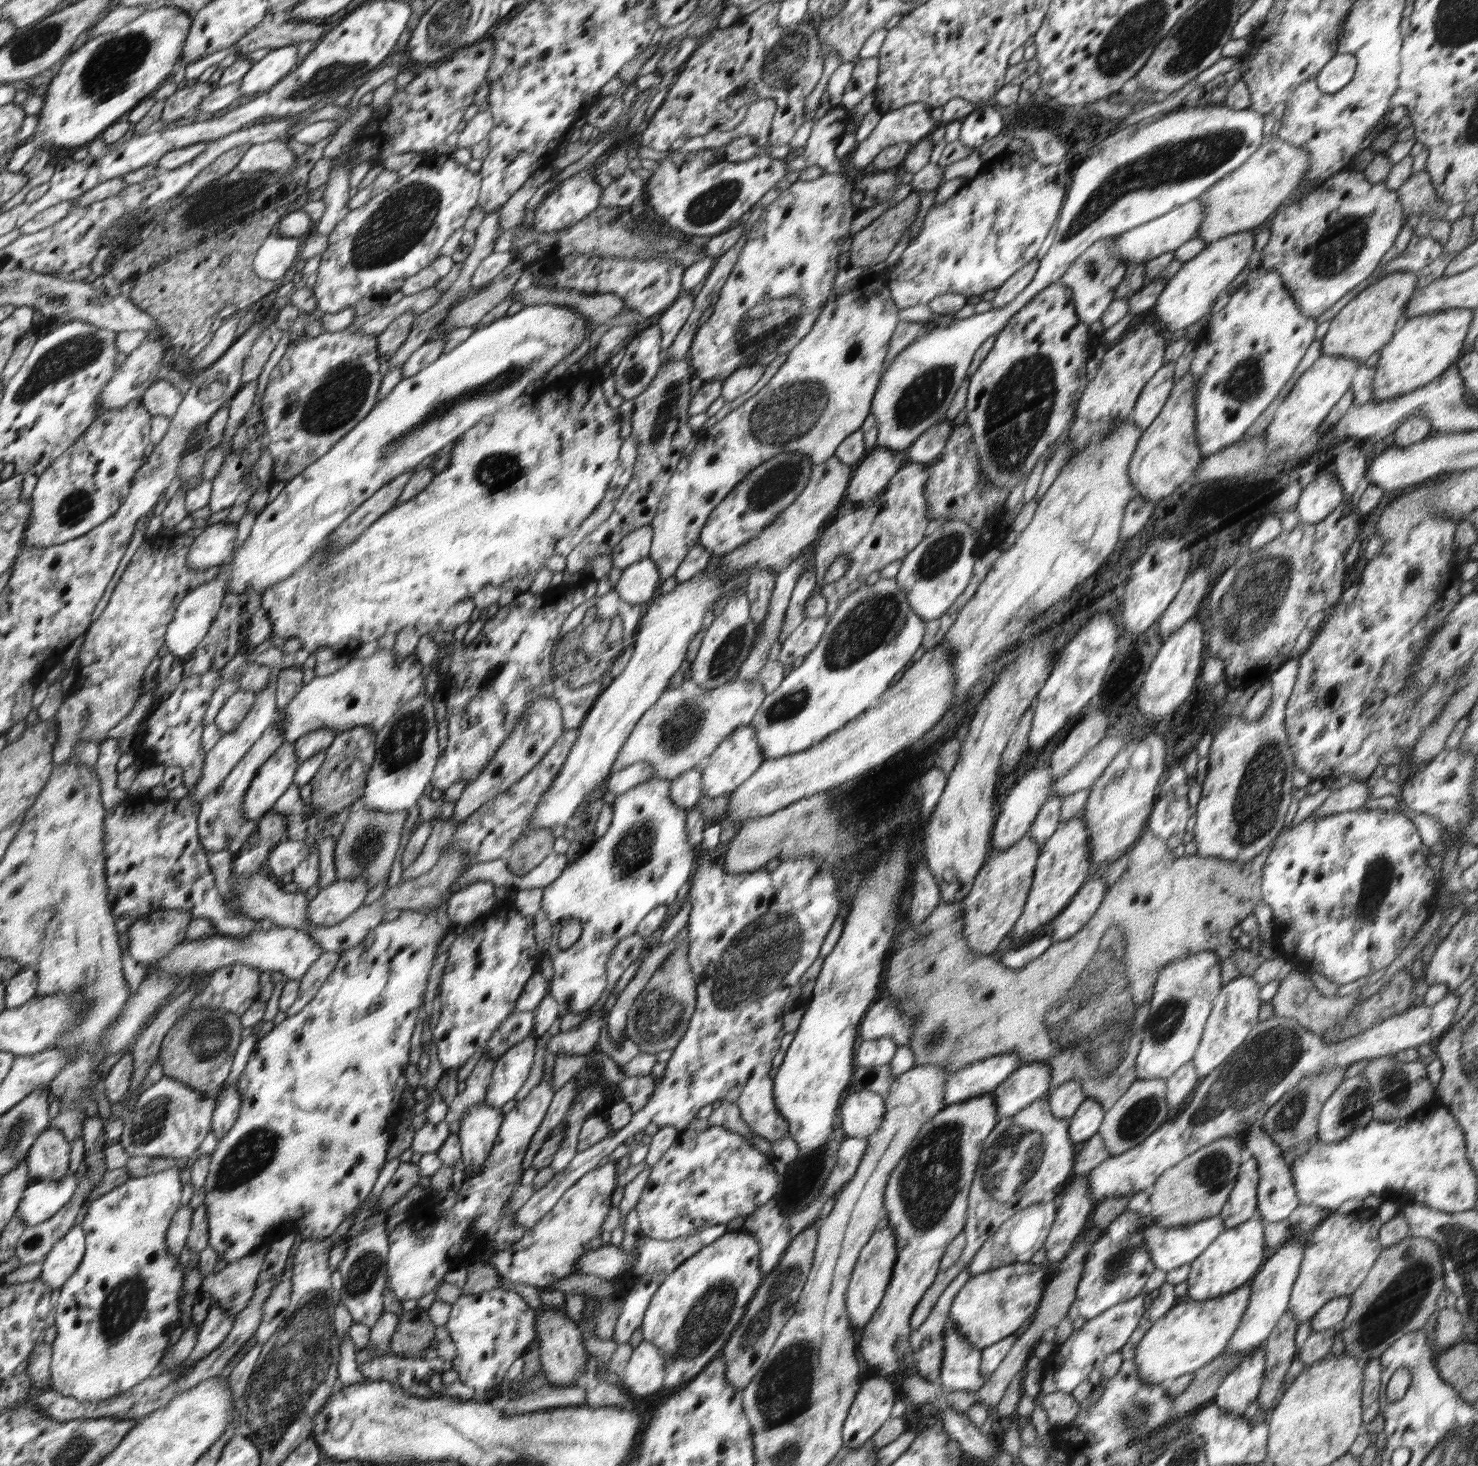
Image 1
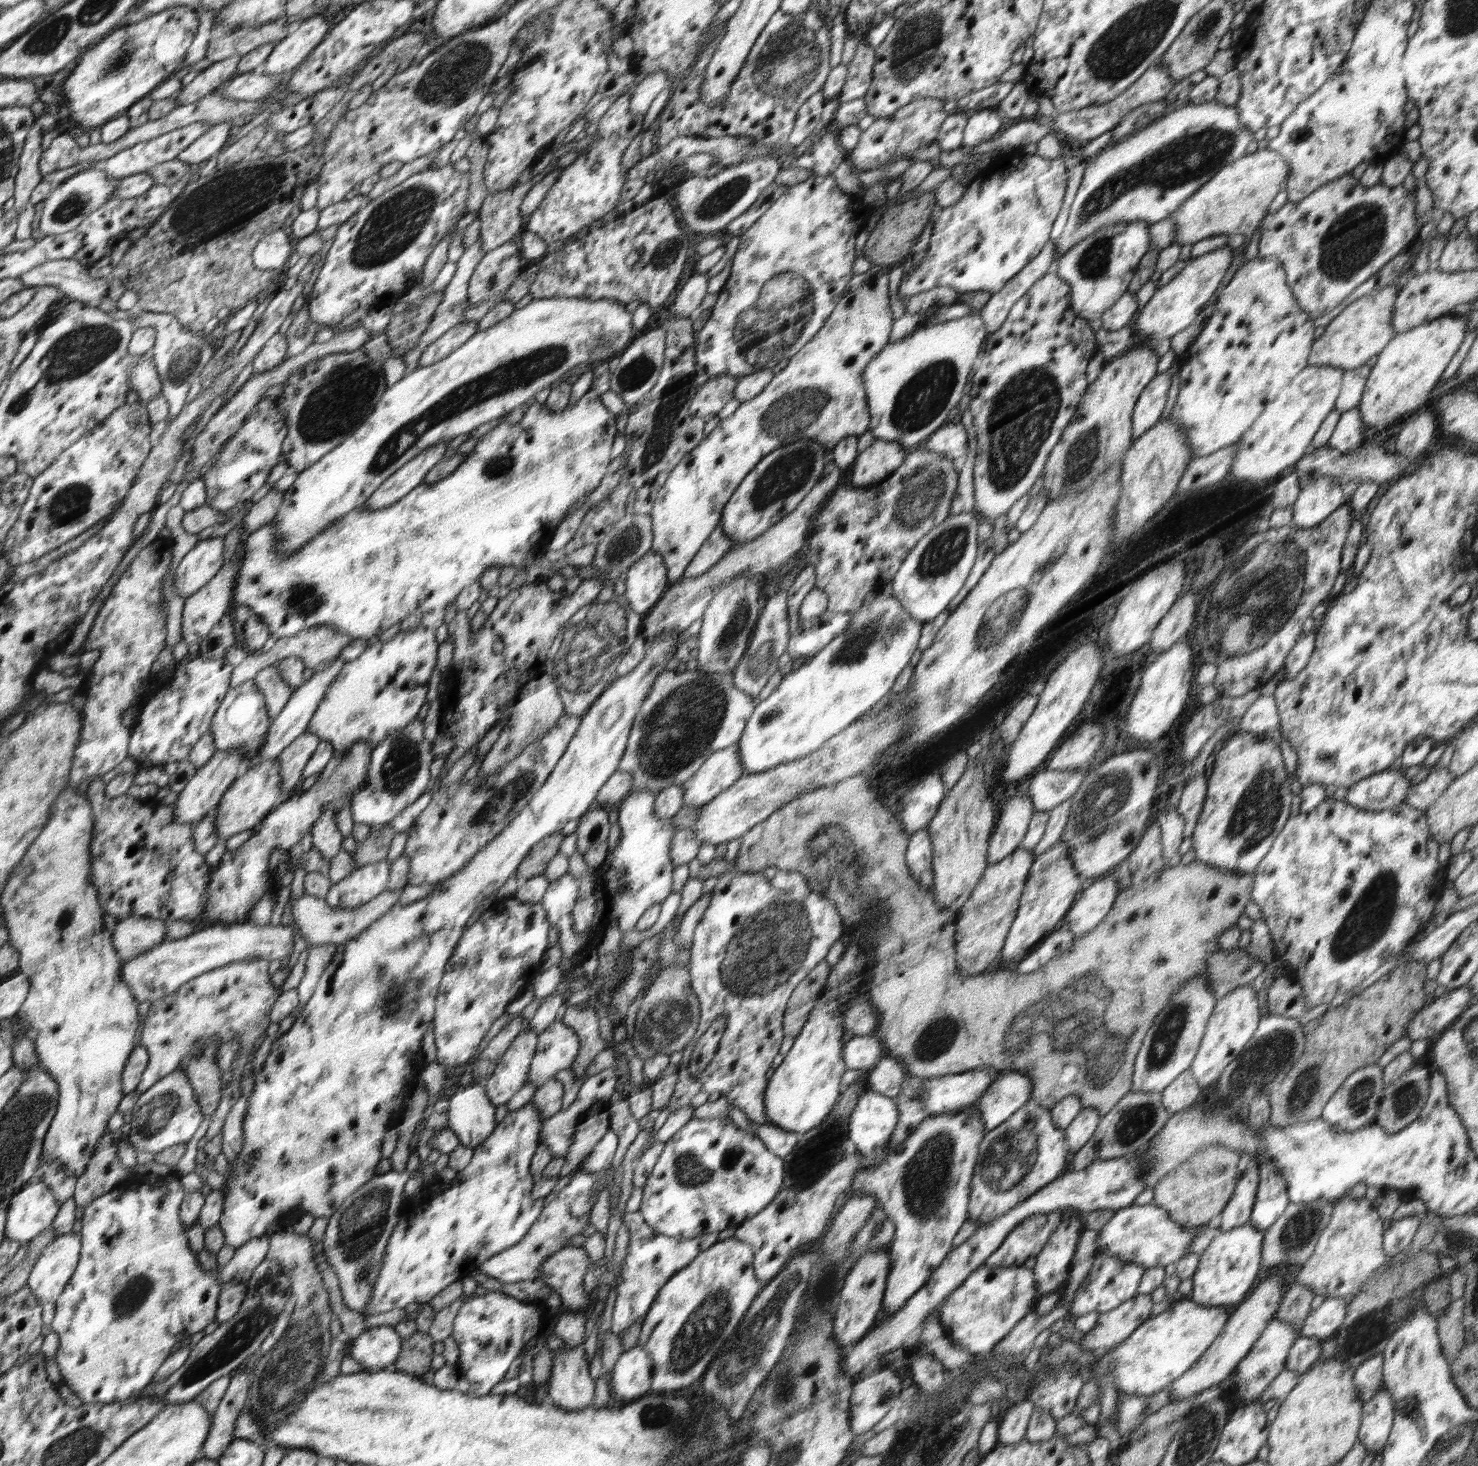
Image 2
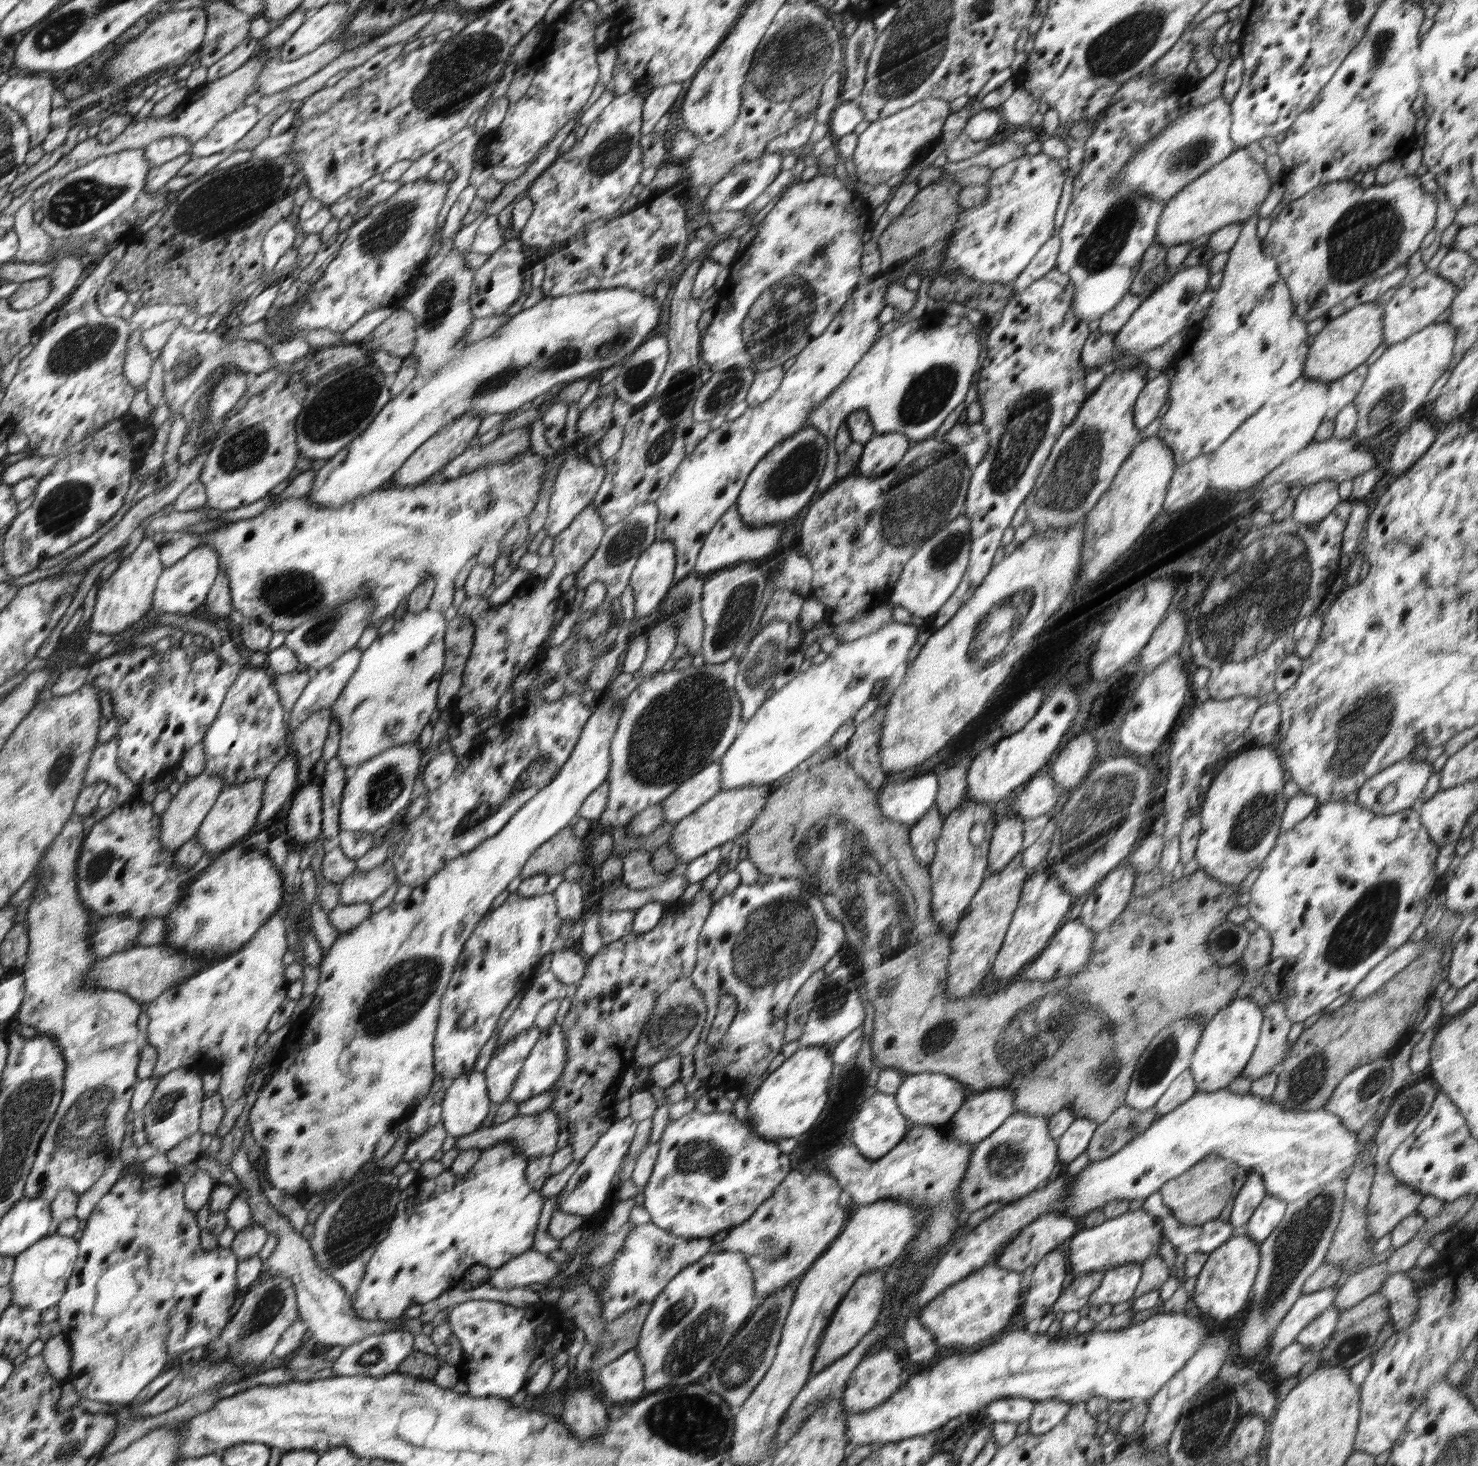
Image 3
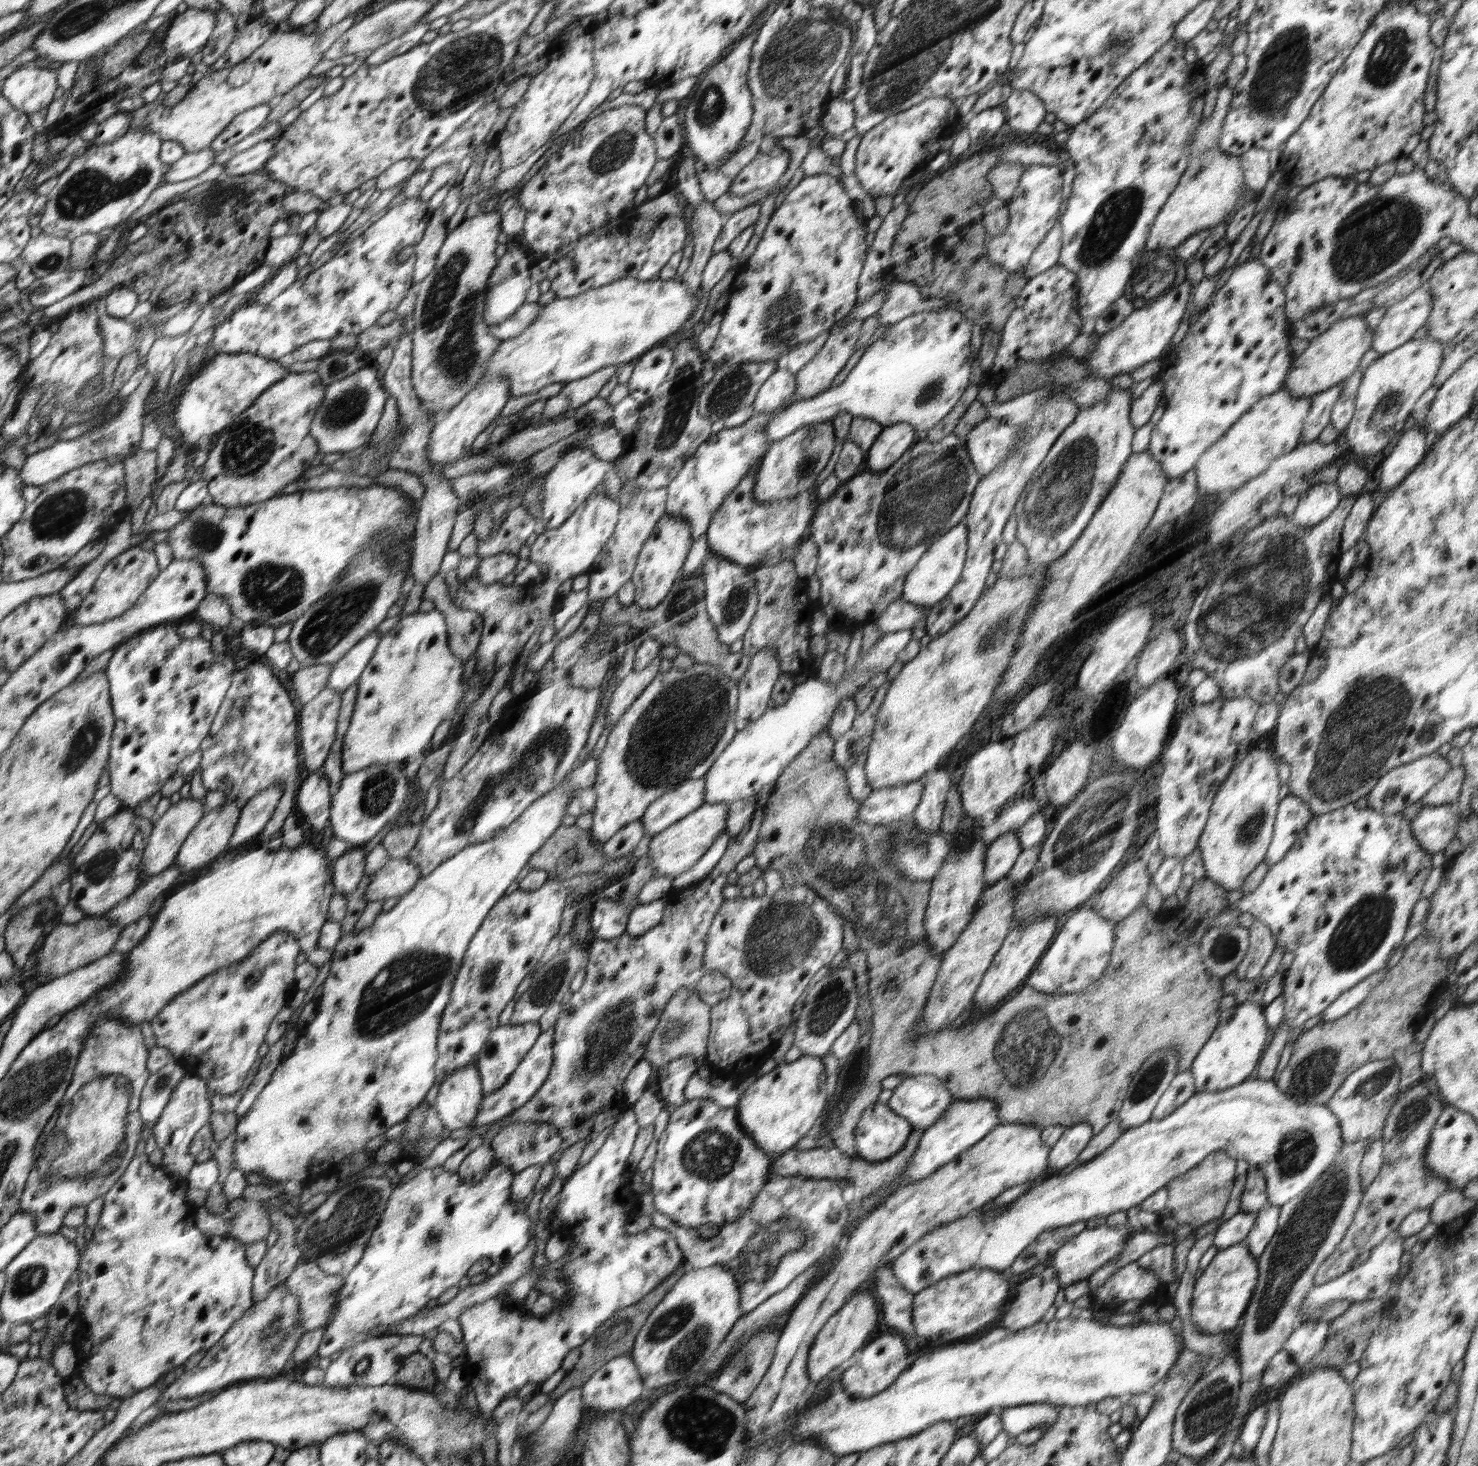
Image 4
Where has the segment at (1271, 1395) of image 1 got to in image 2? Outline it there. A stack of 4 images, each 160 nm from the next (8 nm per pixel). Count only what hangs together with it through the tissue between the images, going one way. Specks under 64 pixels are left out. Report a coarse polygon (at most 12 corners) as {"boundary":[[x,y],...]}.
{"boundary":[[1291,1283],[1275,1318],[1301,1332],[1316,1296],[1305,1284]]}

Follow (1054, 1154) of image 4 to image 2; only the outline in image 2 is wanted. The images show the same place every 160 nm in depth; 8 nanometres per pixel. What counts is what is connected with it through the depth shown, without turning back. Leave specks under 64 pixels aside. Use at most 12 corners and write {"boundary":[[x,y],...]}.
{"boundary":[[1083,1108],[1064,1129],[1068,1152],[1078,1152],[1098,1128],[1101,1114]]}

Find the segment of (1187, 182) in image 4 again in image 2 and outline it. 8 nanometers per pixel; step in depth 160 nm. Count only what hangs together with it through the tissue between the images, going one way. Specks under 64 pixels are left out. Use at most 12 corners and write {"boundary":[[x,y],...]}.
{"boundary":[[1257,149],[1168,216],[1182,246],[1253,234],[1288,161]]}

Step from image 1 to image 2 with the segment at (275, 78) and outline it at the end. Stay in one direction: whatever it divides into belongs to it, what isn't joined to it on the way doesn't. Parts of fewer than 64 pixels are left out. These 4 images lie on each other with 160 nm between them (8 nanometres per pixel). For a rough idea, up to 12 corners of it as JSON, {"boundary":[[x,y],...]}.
{"boundary":[[317,14],[275,44],[266,74],[282,75],[302,65],[328,34]]}

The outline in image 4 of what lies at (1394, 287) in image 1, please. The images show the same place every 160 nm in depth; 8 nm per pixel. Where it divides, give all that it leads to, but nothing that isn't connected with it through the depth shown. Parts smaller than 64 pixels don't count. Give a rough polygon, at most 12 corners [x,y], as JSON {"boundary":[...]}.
{"boundary":[[1365,316],[1332,323],[1294,356],[1280,390],[1312,398],[1372,348]]}

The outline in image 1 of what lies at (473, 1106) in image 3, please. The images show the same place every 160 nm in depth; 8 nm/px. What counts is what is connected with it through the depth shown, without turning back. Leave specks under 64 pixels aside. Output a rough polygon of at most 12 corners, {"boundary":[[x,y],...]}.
{"boundary":[[484,1102],[455,1128],[466,1173],[478,1173],[500,1136],[502,1114]]}

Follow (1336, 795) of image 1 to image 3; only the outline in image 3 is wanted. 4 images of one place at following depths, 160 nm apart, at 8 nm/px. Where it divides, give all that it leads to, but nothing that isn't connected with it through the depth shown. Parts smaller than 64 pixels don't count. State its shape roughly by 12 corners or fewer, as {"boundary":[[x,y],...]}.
{"boundary":[[1407,758],[1353,799],[1376,815],[1414,807],[1432,771]]}

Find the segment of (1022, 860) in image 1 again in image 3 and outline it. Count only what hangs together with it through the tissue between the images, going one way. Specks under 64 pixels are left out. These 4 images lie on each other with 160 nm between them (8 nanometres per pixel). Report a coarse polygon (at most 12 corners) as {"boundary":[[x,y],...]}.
{"boundary":[[1027,872],[986,876],[950,936],[948,1000],[991,972]]}

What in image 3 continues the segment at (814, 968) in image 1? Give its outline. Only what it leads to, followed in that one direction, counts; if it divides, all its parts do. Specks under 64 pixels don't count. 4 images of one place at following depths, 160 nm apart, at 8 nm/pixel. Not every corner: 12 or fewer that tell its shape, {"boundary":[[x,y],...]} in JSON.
{"boundary":[[823,968],[802,984],[789,1004],[784,1045],[802,1036]]}

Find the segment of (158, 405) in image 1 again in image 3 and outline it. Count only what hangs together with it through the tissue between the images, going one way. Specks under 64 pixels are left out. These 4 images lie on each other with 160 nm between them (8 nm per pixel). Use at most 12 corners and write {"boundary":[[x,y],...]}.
{"boundary":[[141,329],[127,342],[125,376],[144,388],[157,353],[141,344]]}

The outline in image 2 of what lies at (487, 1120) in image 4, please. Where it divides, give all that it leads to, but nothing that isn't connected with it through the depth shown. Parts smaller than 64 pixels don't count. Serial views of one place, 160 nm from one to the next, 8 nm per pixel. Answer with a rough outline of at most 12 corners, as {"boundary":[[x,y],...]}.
{"boundary":[[554,1021],[537,1038],[526,1083],[538,1088],[576,1060],[580,1039]]}

